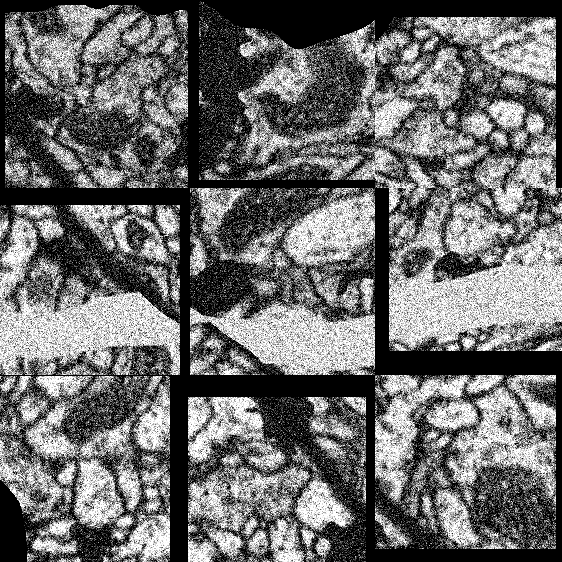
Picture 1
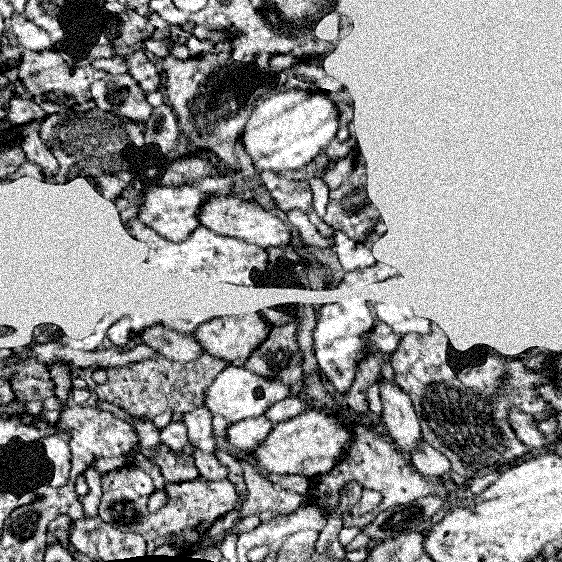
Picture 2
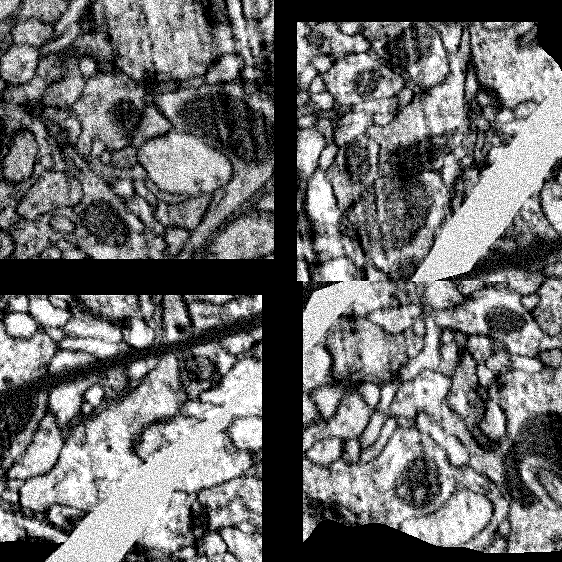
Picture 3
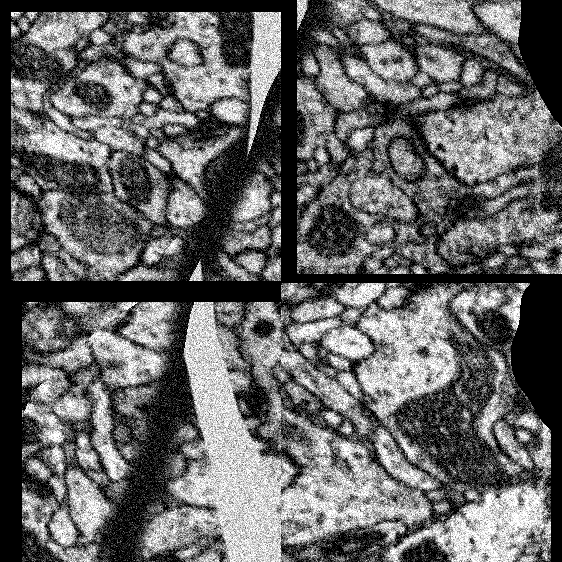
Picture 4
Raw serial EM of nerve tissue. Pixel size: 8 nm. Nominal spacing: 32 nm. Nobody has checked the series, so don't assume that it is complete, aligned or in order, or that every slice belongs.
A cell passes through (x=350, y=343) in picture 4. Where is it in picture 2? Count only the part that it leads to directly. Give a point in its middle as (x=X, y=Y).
(x=408, y=318)

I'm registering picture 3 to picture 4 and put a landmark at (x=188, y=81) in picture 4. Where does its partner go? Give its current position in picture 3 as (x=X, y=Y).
(x=259, y=32)

